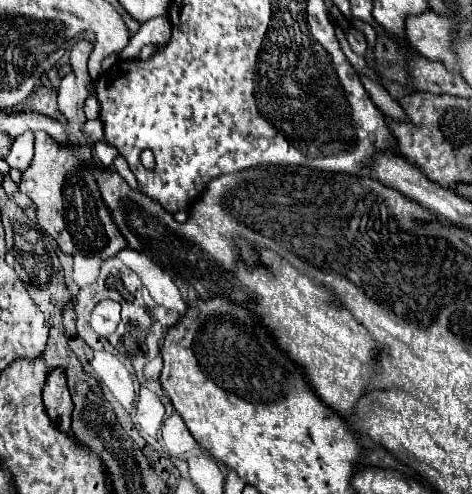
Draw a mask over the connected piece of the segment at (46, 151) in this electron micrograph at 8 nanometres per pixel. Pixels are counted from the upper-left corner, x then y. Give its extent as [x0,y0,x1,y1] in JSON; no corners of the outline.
[20,39,126,259]

